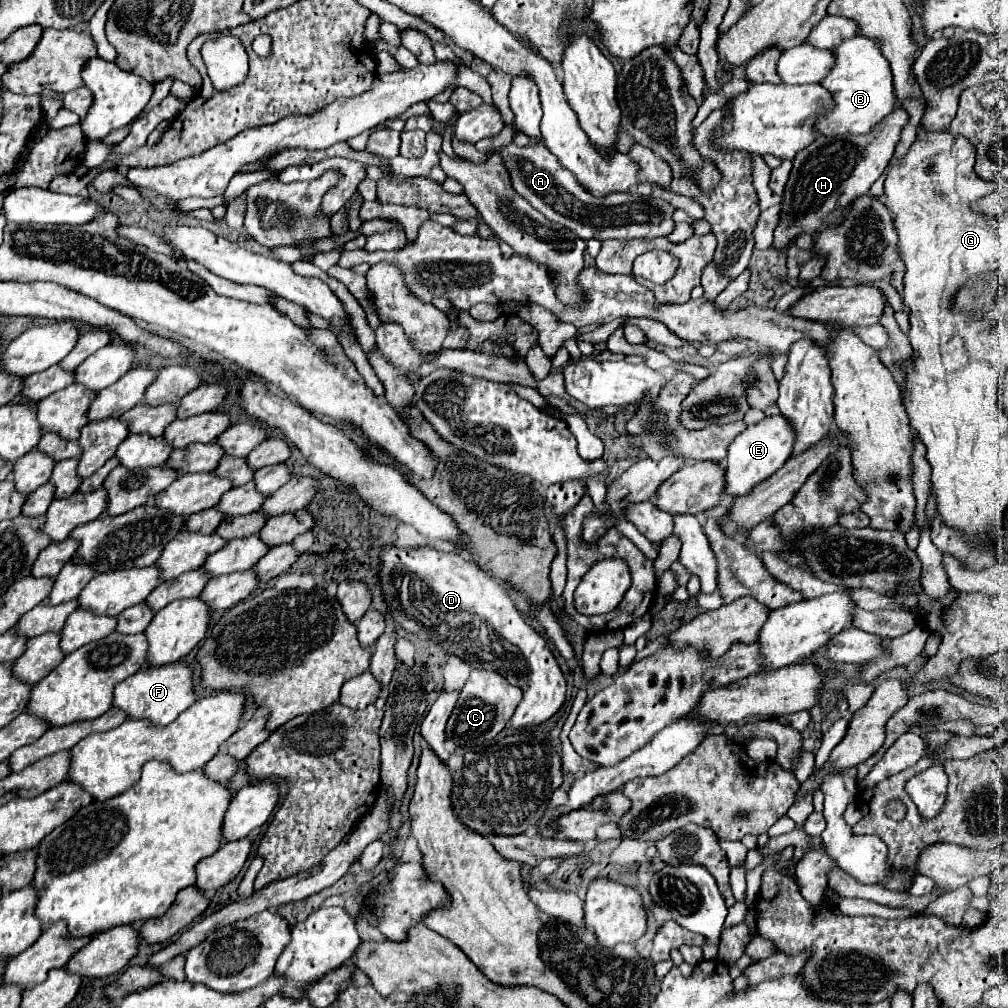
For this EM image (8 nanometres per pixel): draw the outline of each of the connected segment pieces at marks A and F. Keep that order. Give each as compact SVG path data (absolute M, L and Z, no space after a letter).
M507 144L497 150L491 150L501 156L503 164L507 166L507 172L511 176L511 184L535 210L539 210L545 218L561 224L563 228L569 228L579 238L589 240L633 240L633 238L659 238L669 236L675 228L673 212L675 208L657 196L641 196L635 192L615 192L613 196L607 196L605 200L593 200L581 184L577 184L577 178L569 174L561 164L555 160L555 156L549 152L545 144L539 146L517 146Z
M183 660L173 662L173 664L165 664L165 666L159 666L159 668L147 666L141 672L129 676L121 684L117 684L115 702L113 702L113 706L125 710L131 720L147 718L147 720L151 720L157 726L167 726L181 712L191 708L193 704L195 704L193 670Z

